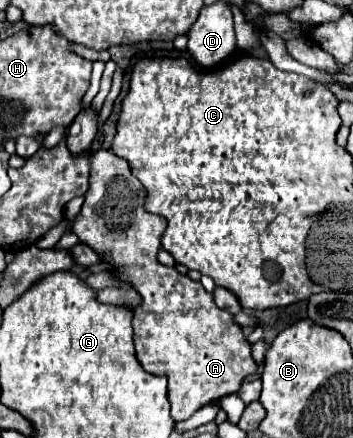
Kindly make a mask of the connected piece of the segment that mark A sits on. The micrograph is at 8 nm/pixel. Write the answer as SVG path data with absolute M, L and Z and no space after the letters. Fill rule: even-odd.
M107 149L95 151L91 155L91 187L85 195L81 213L73 221L73 233L79 237L79 241L105 255L105 261L115 267L115 273L141 293L143 303L139 309L133 309L133 341L137 359L145 371L165 375L169 379L171 417L175 421L185 421L203 405L237 393L243 379L257 371L257 363L251 357L251 343L245 339L241 325L235 323L235 317L229 311L219 309L213 303L213 295L207 293L201 283L191 281L187 275L181 275L179 271L157 261L163 231L165 219L145 211L145 189L137 179L133 179L129 163Z

